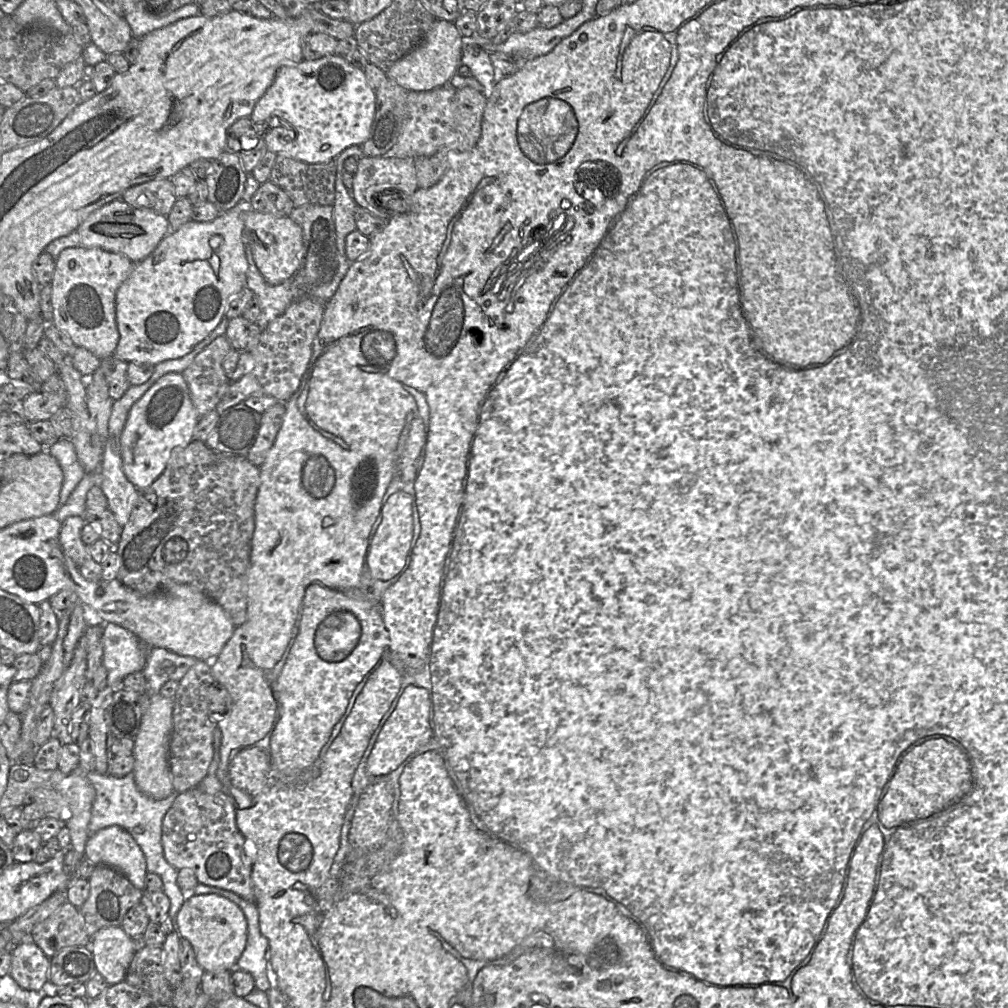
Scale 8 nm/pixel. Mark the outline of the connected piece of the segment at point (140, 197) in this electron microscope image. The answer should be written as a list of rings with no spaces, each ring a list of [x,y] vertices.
[[[168,178],[154,179],[127,188],[121,198],[137,209],[147,209],[167,216],[178,197]]]

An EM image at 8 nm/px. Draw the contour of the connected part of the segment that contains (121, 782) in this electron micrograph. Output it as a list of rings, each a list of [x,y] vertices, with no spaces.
[[[91,771],[87,774],[87,778],[96,792],[88,826],[89,836],[112,825],[120,826],[132,835],[145,856],[147,871],[158,874],[163,881],[163,891],[170,899],[168,915],[173,921],[175,930],[175,919],[187,893],[182,891],[177,884],[178,870],[164,856],[162,823],[178,793],[174,791],[167,798],[161,800],[152,799],[137,788],[133,771],[123,777],[115,777],[111,774],[102,775],[96,771]]]

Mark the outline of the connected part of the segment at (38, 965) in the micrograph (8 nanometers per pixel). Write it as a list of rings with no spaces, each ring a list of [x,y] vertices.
[[[31,940],[10,946],[10,976],[25,990],[38,991],[48,980],[50,958]]]

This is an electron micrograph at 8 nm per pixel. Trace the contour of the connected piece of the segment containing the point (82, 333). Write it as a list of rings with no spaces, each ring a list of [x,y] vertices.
[[[84,246],[69,247],[56,258],[54,275],[51,281],[54,318],[52,324],[66,333],[77,347],[83,347],[104,360],[114,356],[119,342],[116,322],[116,292],[128,278],[134,263],[126,256],[101,248]]]

